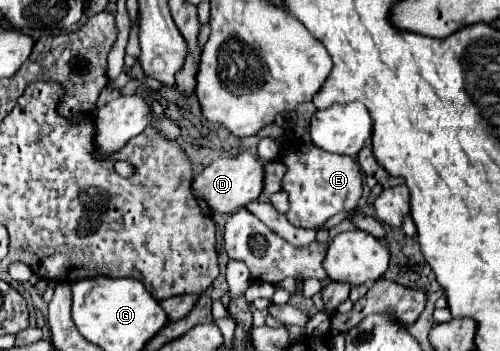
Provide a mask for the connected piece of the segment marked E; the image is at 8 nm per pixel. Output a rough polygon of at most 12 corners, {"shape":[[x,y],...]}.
{"shape":[[290,144],[282,190],[288,222],[328,239],[326,220],[354,210],[352,156]]}

